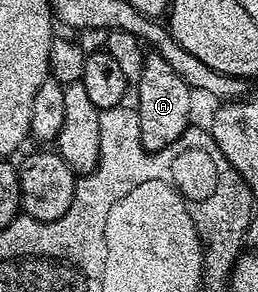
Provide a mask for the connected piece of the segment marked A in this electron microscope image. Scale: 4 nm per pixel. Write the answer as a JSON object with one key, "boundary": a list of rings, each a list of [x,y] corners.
{"boundary":[[[150,53],[146,55],[144,65],[140,69],[140,81],[136,85],[138,103],[136,110],[140,121],[140,141],[146,151],[159,151],[172,141],[176,141],[191,126],[190,98],[192,92],[188,85],[164,61],[164,57]]]}

